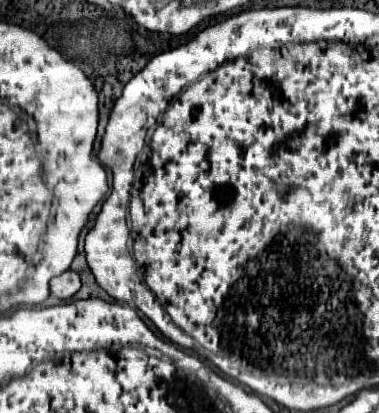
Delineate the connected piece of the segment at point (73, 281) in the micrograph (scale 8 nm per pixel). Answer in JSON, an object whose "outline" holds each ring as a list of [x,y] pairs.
{"outline":[[[66,270],[64,274],[52,278],[50,282],[50,292],[62,300],[72,298],[78,290],[80,290],[80,276],[74,270]]]}

